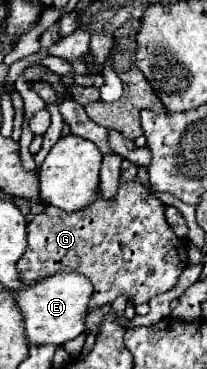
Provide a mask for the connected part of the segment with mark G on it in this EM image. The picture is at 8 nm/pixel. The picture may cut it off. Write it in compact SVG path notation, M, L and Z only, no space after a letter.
M123 161L119 189L113 199L105 199L103 191L99 189L95 201L89 203L85 209L67 213L63 209L47 205L43 213L33 217L33 221L27 225L27 249L23 257L17 261L17 271L23 283L33 283L41 277L55 275L61 271L75 271L85 275L93 285L93 295L89 301L91 311L107 303L113 303L121 295L125 295L127 301L131 301L133 305L149 303L149 299L169 291L177 283L185 263L187 245L181 237L173 233L173 229L165 221L163 203L137 179L137 165Z

